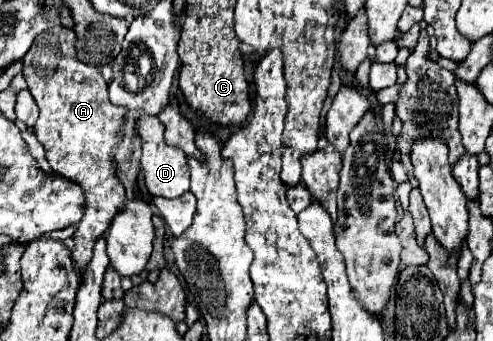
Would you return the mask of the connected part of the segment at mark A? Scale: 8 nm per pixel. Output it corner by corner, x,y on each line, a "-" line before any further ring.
66,26
44,30
38,38
34,38
32,50
26,58
22,58
22,74
26,78
28,92
40,108
34,134
46,150
46,160
50,162
52,172
78,184
84,192
84,216
76,224
76,232
72,236
72,262
78,272
84,272
92,258
96,240
104,236
112,218
126,206
124,186
118,184
116,166
112,164
118,130
126,110
108,100
108,86
100,70
76,60
74,42
76,34

